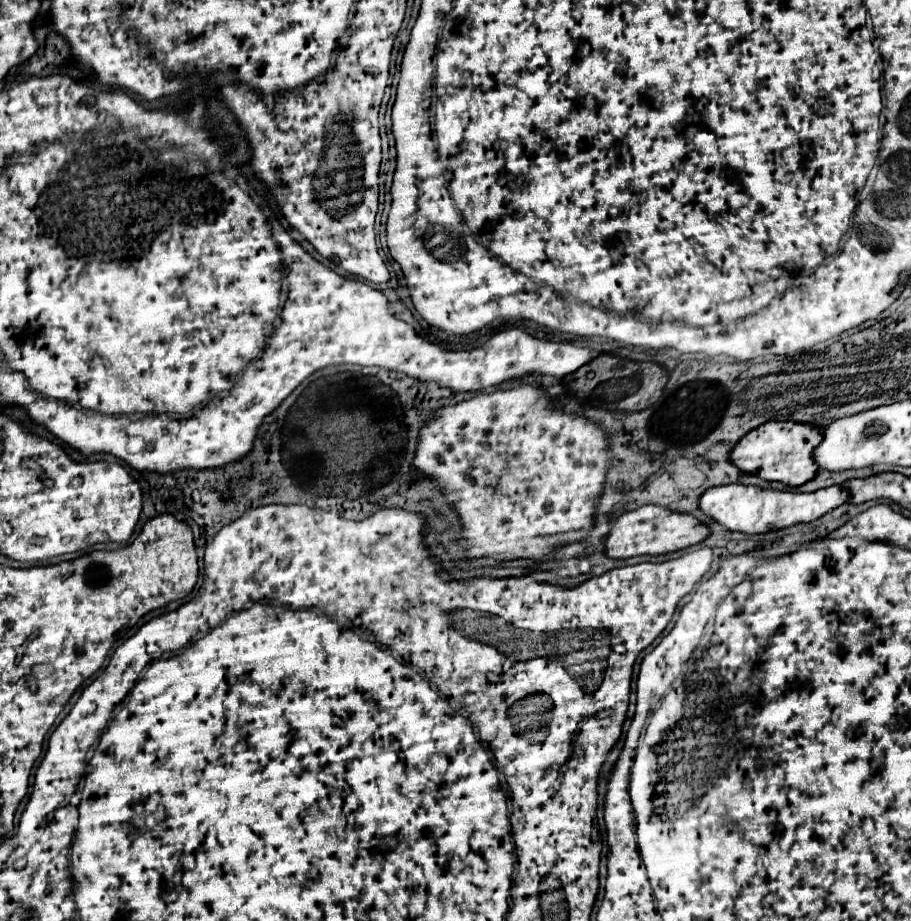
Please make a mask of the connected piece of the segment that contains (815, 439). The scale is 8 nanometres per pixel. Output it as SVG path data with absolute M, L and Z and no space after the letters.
M768 421L754 431L750 431L736 447L732 449L732 461L744 473L758 475L766 481L782 481L790 487L808 483L818 473L818 463L814 461L814 449L822 441L822 431L810 423L796 421Z

